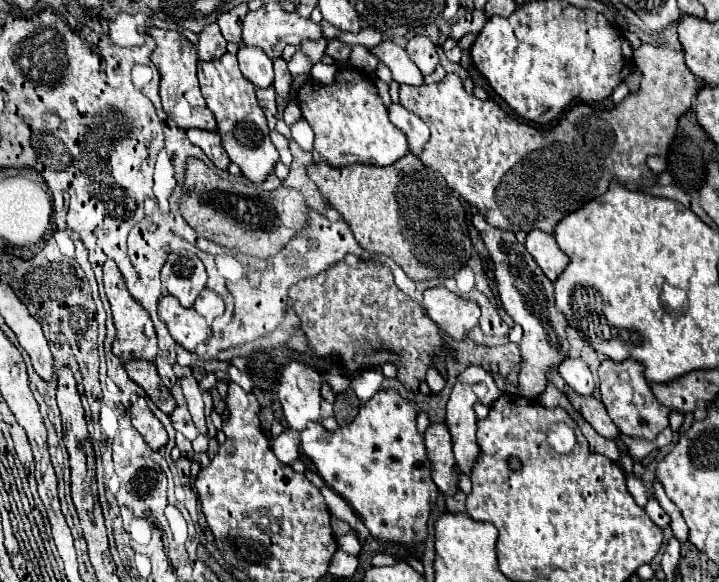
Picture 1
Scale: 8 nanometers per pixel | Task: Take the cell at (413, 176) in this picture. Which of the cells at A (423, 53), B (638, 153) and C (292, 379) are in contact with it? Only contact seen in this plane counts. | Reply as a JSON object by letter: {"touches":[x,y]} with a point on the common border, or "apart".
{"A":"apart","B":{"touches":[441,176]},"C":"apart"}

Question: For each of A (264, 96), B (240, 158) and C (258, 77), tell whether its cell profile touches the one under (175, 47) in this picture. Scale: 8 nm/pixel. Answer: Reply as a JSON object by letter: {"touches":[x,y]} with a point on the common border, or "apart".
{"A":"apart","B":{"touches":[203,96]},"C":"apart"}

